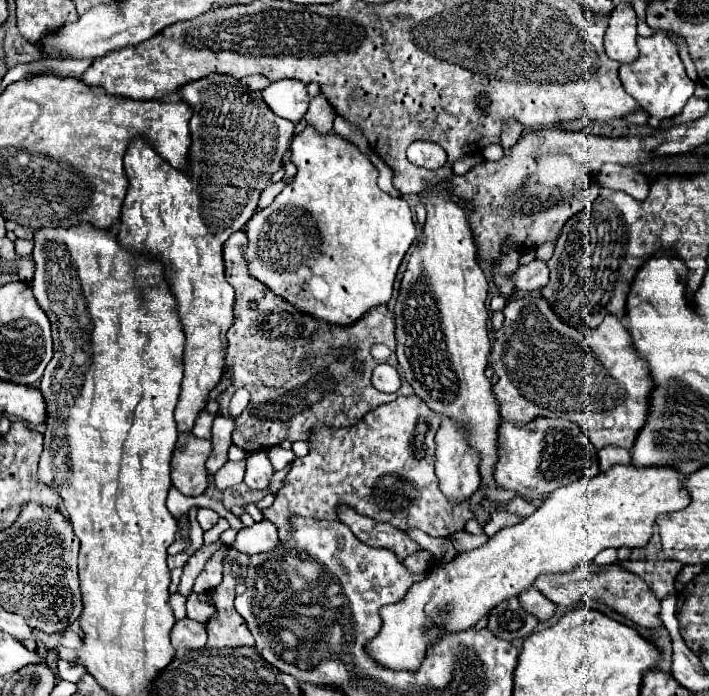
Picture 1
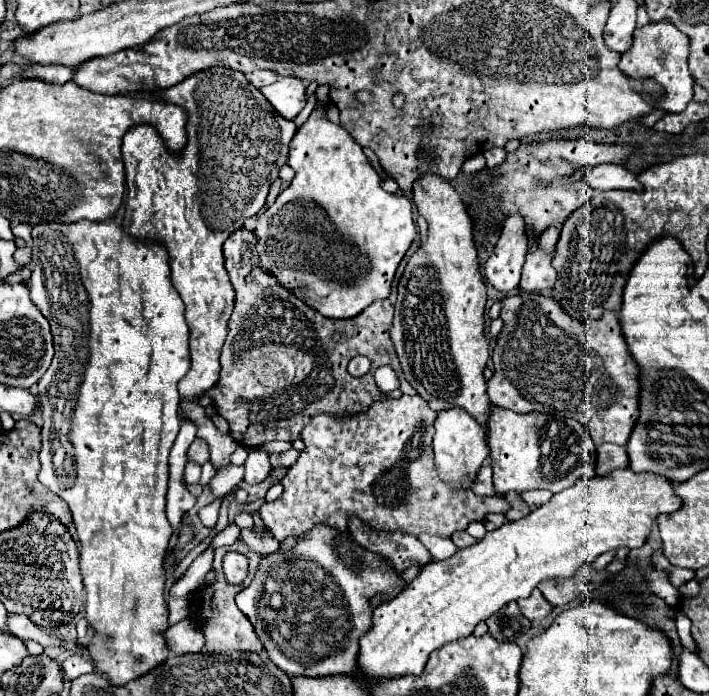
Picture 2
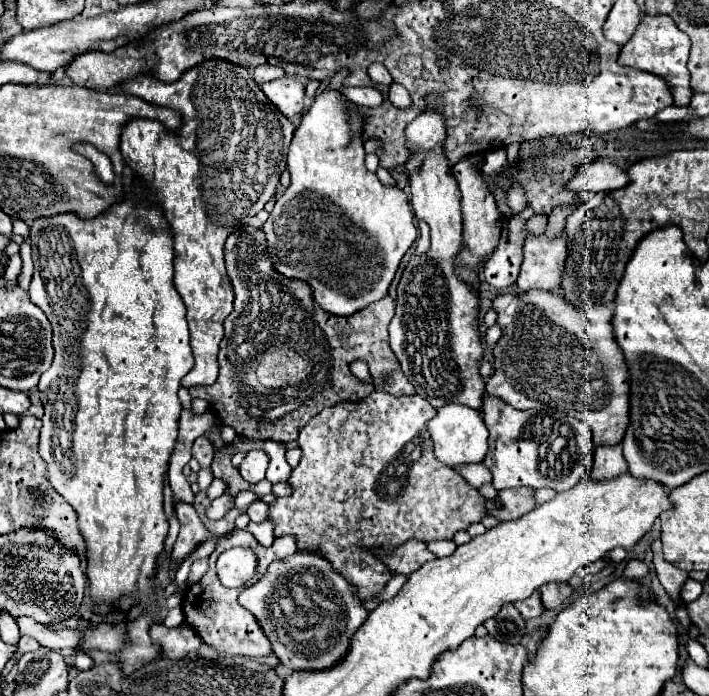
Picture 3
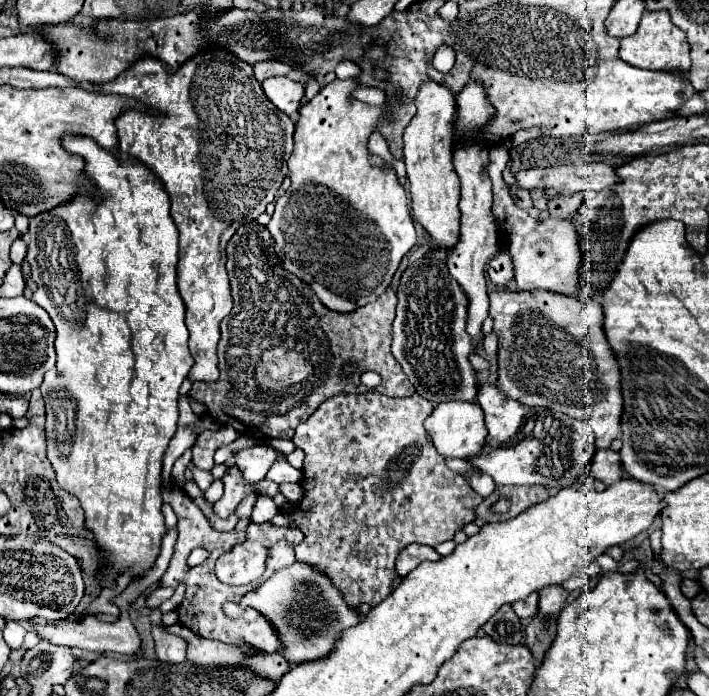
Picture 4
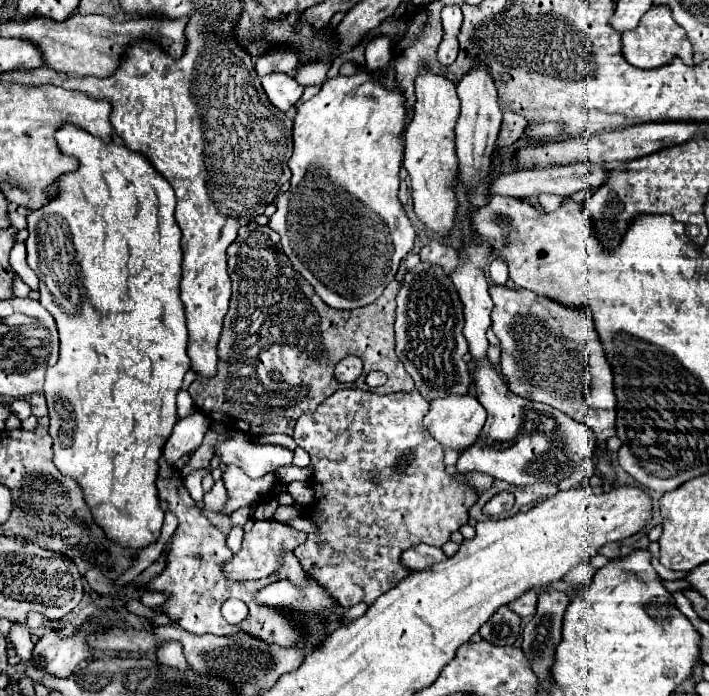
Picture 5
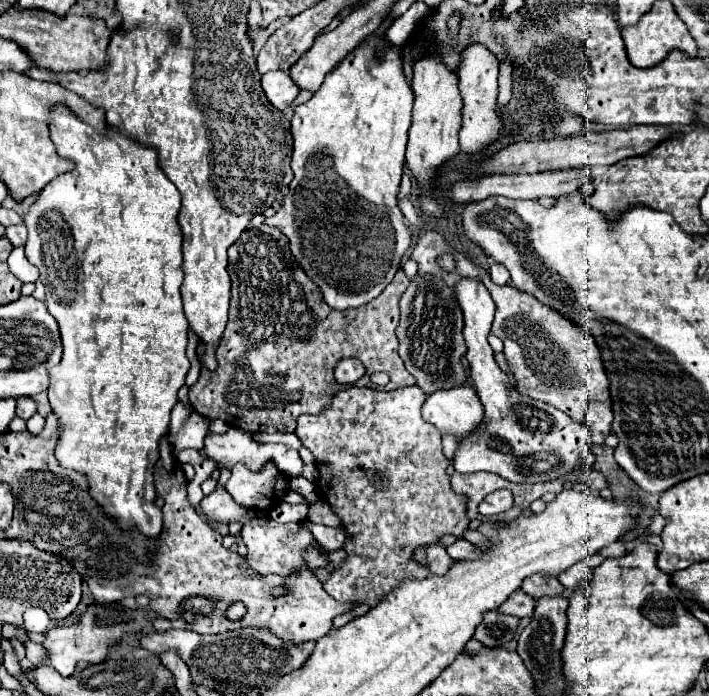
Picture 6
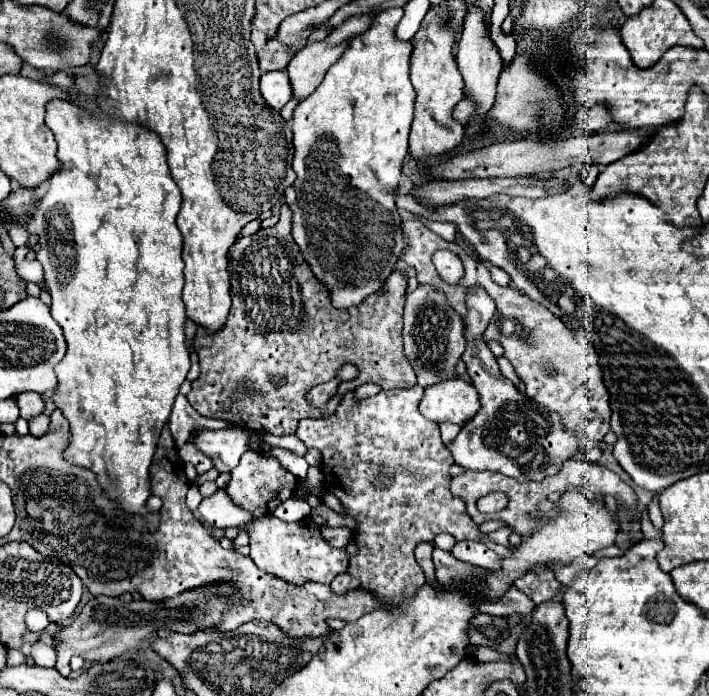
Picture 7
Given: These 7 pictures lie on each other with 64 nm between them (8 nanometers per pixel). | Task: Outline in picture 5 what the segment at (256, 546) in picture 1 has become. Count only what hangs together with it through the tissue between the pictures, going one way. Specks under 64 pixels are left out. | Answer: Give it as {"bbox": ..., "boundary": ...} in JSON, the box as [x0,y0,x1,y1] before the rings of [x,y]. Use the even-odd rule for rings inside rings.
{"bbox":[253,498,278,520],"boundary":[[[271,498],[268,502],[262,502],[256,506],[253,513],[253,518],[255,520],[268,520],[272,518],[274,512],[278,508],[278,502],[275,498]]]}

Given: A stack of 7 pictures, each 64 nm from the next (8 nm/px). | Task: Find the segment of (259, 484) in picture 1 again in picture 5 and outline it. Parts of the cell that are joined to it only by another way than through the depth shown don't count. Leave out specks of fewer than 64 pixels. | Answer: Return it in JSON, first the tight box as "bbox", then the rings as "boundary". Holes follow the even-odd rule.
{"bbox":[214,432,294,478],"boundary":[[[232,432],[226,440],[216,444],[214,454],[226,466],[228,464],[240,466],[250,478],[260,478],[266,472],[290,466],[294,460],[292,450],[284,446],[252,442],[248,436],[244,436],[244,432]]]}

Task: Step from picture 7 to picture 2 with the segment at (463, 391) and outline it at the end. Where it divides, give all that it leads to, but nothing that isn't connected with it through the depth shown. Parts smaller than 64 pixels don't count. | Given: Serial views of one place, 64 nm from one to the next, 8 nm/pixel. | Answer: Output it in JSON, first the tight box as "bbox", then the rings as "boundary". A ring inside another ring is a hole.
{"bbox":[434,408,488,488],"boundary":[[[448,408],[438,412],[438,418],[434,422],[436,434],[434,434],[434,462],[440,472],[440,478],[450,482],[456,488],[470,488],[472,478],[476,476],[482,462],[488,458],[488,432],[484,426],[478,424],[476,418],[472,418],[470,412],[464,412],[464,408]]]}

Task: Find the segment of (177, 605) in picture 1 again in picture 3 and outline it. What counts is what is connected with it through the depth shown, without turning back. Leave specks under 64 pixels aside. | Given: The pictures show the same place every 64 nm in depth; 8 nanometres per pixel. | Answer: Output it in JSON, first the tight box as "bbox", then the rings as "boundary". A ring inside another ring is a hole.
{"bbox":[164,606,184,628],"boundary":[[[178,606],[178,608],[174,608],[174,610],[168,610],[166,620],[164,620],[164,626],[168,626],[168,628],[176,628],[176,626],[180,626],[180,624],[184,624],[182,608]]]}

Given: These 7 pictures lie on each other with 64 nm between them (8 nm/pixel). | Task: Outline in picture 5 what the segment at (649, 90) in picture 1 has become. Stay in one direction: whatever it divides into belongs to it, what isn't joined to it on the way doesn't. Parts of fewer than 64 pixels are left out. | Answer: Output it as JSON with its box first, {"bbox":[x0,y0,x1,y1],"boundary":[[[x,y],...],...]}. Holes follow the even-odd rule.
{"bbox":[622,4,692,68],"boundary":[[[664,4],[652,6],[634,30],[622,34],[622,54],[636,68],[658,68],[668,64],[674,56],[682,58],[684,64],[692,64],[692,44],[684,28],[680,28],[676,20],[672,20],[672,10]]]}

